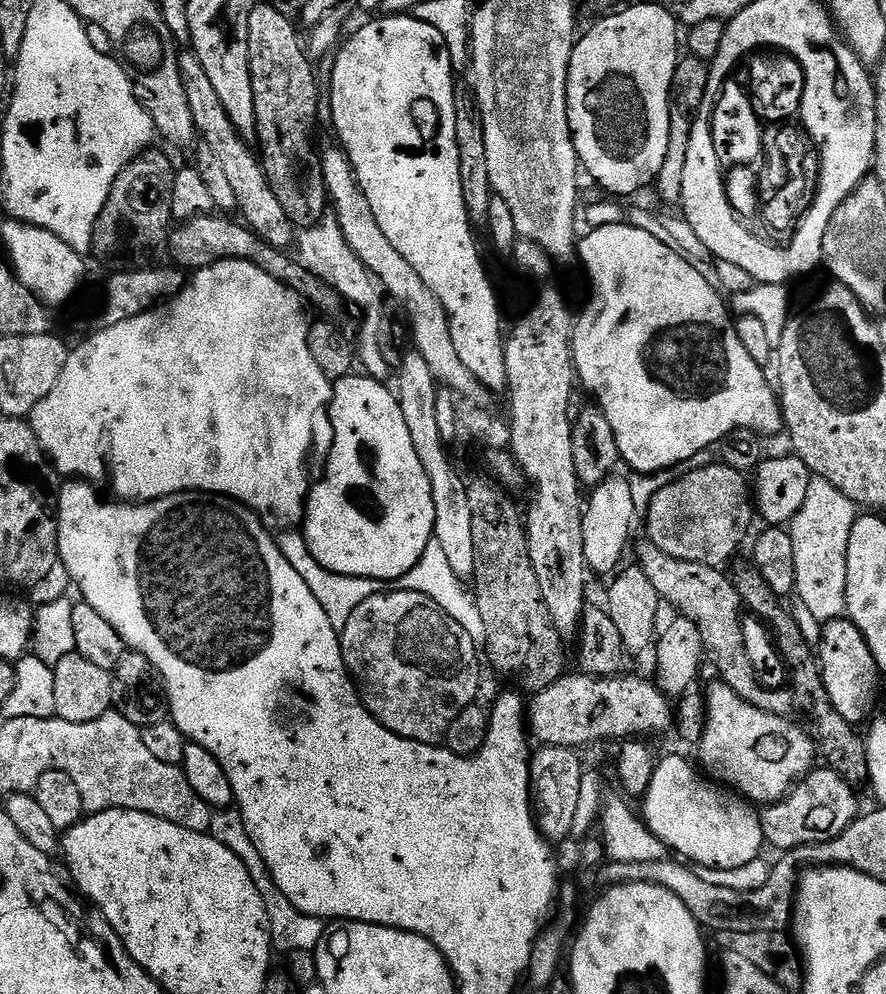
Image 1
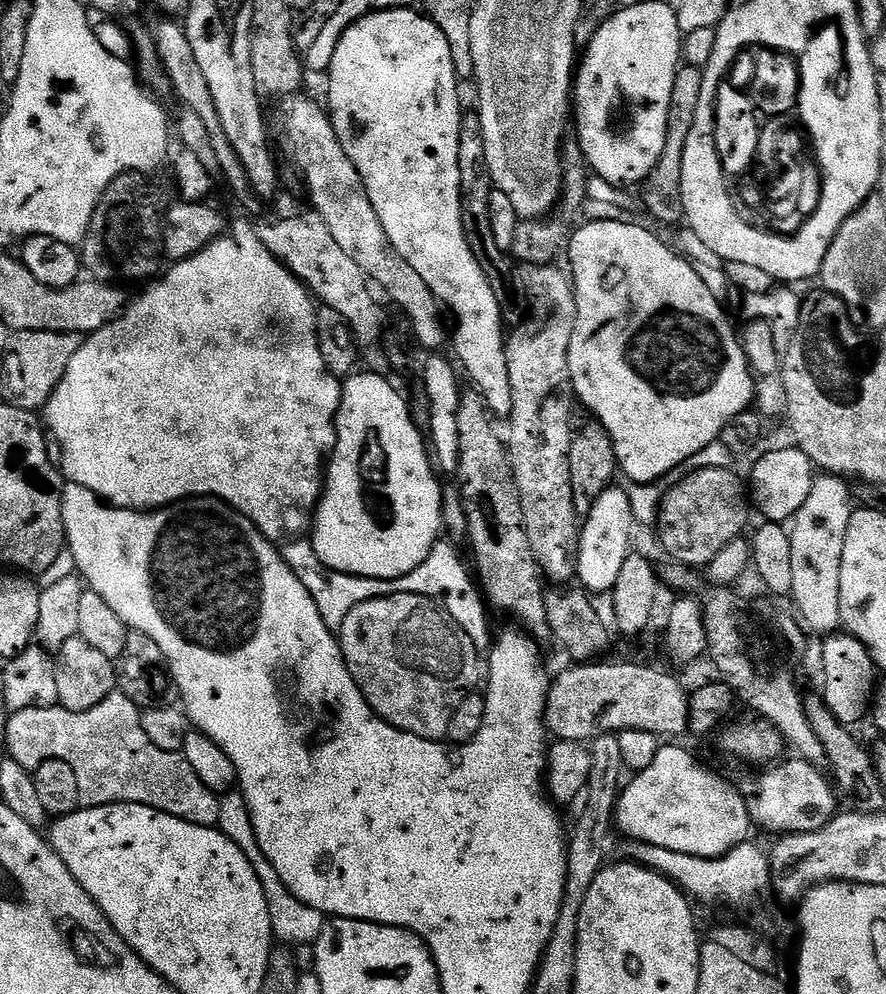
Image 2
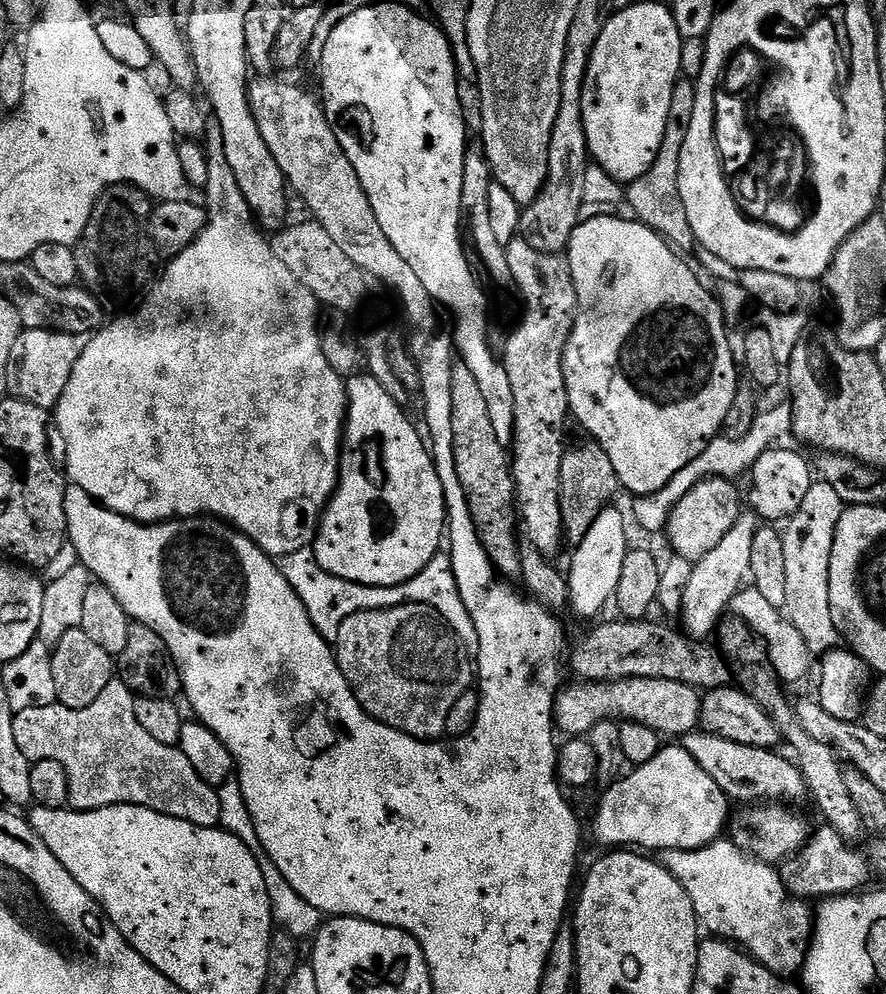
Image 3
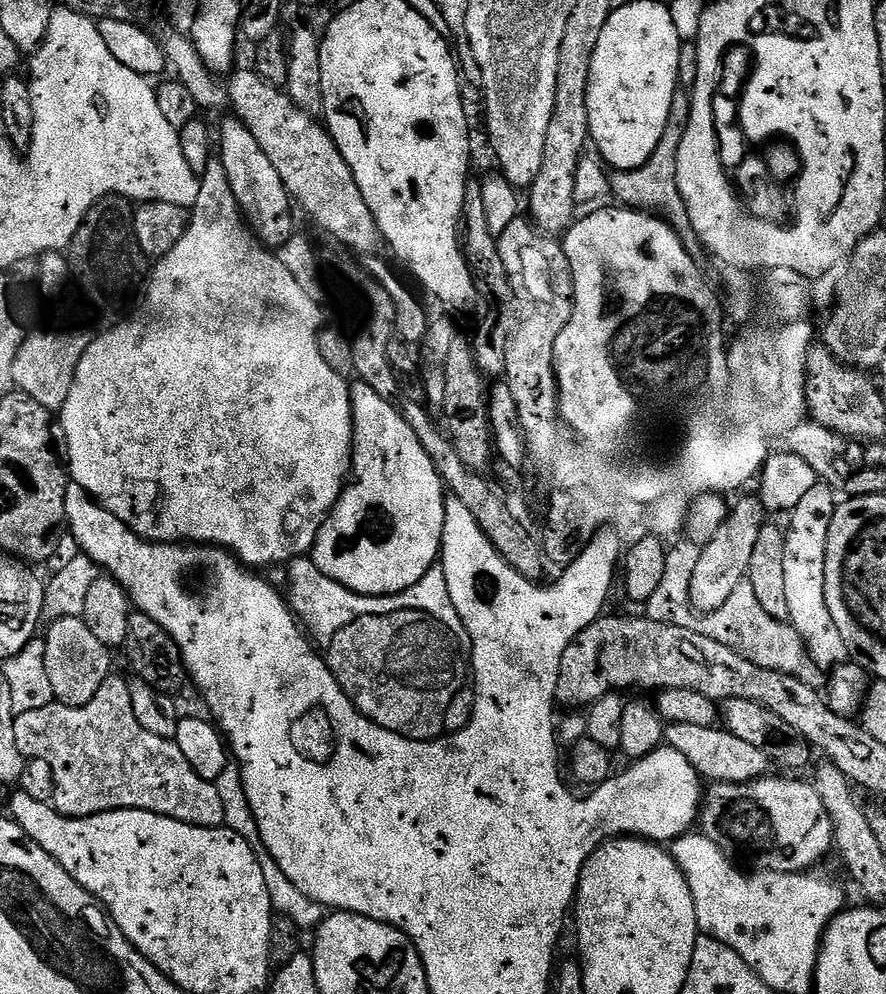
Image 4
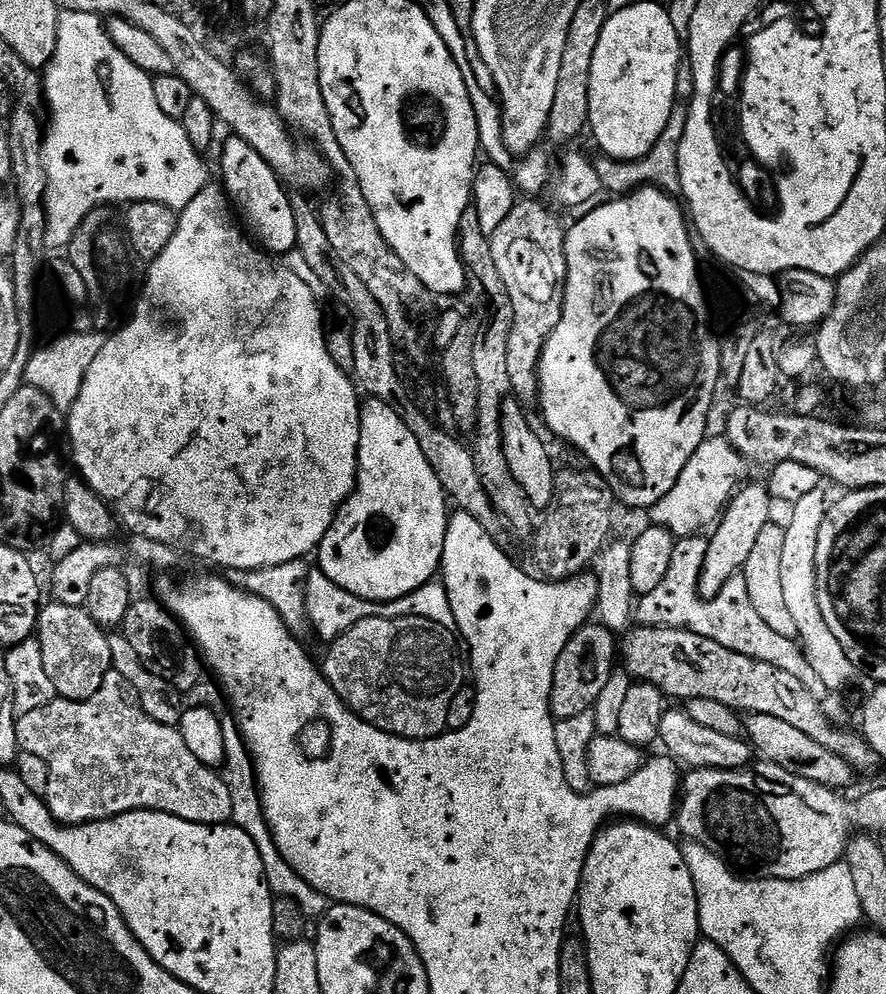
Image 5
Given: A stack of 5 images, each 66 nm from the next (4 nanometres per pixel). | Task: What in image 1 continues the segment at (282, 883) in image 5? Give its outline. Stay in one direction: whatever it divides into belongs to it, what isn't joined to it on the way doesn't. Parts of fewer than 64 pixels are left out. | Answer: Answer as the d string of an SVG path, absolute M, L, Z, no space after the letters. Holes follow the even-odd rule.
M232 806L217 811L212 817L210 834L215 840L222 842L222 846L234 850L234 854L238 854L238 858L246 866L246 870L250 870L250 878L254 878L254 886L258 886L258 894L262 894L262 902L266 906L268 932L272 936L273 949L281 954L315 953L326 927L325 921L318 919L317 916L302 914L294 906L294 902L290 902L290 898L286 898L286 894L282 894L282 890L278 890L274 878L266 870L266 862L262 862L262 854L258 854L254 842L250 842L250 834L246 834L246 826L242 822L239 811Z

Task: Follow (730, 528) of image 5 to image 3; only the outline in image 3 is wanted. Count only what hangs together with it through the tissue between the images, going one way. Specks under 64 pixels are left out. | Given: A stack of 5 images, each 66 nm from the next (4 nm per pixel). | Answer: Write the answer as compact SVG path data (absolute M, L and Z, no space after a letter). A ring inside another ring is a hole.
M741 511L734 526L726 533L726 538L706 554L704 558L693 563L690 582L682 590L679 619L684 620L683 631L693 640L701 642L709 639L708 635L717 631L718 625L725 619L734 597L745 587L752 567L750 553L754 547L754 534L762 526L755 512Z

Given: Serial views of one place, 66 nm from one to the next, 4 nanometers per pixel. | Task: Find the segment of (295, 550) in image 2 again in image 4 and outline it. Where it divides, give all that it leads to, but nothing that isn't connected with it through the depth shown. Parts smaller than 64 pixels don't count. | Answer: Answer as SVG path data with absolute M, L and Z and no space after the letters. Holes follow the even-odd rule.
M297 556L287 565L287 568L286 599L305 633L317 645L327 646L334 638L334 634L338 634L338 630L350 626L350 622L358 618L374 614L390 614L398 610L418 610L430 614L438 622L445 624L448 627L448 633L456 637L457 641L467 641L468 627L462 626L462 618L458 618L458 610L454 610L454 602L450 602L450 589L446 586L446 574L443 567L433 566L421 580L414 582L414 586L393 596L358 594L334 582L334 578L326 578L326 574L322 574L322 570L318 570L316 563L308 556Z

